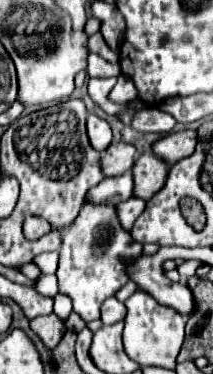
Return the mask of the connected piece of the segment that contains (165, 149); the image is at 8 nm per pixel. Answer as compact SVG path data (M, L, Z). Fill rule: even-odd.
M179 131L179 133L169 133L161 139L157 139L153 145L151 145L151 151L161 157L165 163L173 165L181 159L185 159L187 155L193 153L195 149L195 131Z

